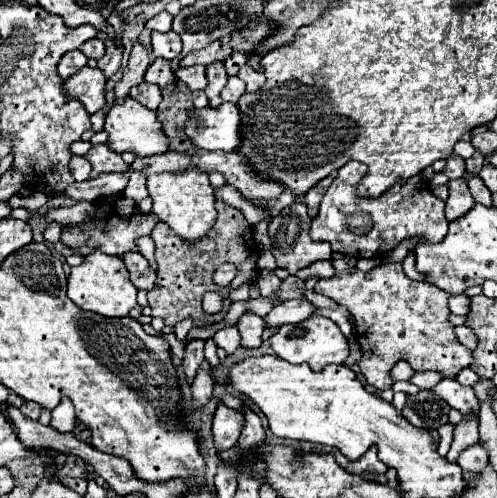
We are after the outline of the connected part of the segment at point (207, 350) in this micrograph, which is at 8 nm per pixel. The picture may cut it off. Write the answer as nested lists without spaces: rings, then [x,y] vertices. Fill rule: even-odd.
[[[211,338],[205,340],[204,356],[209,359],[209,363],[211,363],[211,367],[213,367],[213,369],[217,369],[217,367],[219,367],[219,363],[221,363],[221,361],[219,361],[219,357],[217,357],[217,345],[215,345]]]

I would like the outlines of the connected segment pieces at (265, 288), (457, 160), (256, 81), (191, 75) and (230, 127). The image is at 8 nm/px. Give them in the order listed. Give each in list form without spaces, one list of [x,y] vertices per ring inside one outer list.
[[[269,273],[269,275],[265,275],[265,277],[259,277],[259,279],[257,279],[257,285],[259,285],[259,289],[261,289],[261,295],[273,297],[275,291],[279,289],[279,277],[277,277],[275,273]]]
[[[449,155],[443,173],[445,173],[449,179],[459,179],[459,177],[463,177],[463,173],[465,173],[465,161],[463,161],[459,155]]]
[[[243,65],[237,73],[237,77],[241,77],[247,83],[247,91],[257,91],[263,83],[265,83],[265,75],[261,71],[255,71],[249,65]]]
[[[193,65],[193,67],[179,67],[175,71],[177,79],[187,83],[191,91],[195,89],[205,89],[207,87],[207,77],[205,77],[205,67],[203,65]]]
[[[221,103],[217,109],[213,109],[213,107],[197,109],[195,115],[187,121],[185,133],[191,139],[191,143],[197,145],[199,149],[235,151],[235,147],[239,147],[237,145],[239,143],[239,109],[235,103]]]

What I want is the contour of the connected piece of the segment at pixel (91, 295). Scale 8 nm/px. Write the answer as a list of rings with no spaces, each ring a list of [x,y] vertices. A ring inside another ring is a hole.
[[[93,251],[83,259],[81,265],[71,267],[67,279],[67,295],[85,311],[93,311],[105,317],[127,317],[129,311],[137,305],[137,289],[129,281],[129,271],[121,257],[105,255],[101,251]]]

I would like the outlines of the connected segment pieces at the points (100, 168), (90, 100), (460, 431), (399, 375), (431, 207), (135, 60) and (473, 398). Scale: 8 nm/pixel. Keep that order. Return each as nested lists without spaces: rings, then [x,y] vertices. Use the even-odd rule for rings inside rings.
[[[93,145],[85,159],[91,163],[91,175],[89,179],[99,177],[101,173],[125,173],[131,165],[127,165],[119,153],[111,151],[107,145]]]
[[[83,67],[75,75],[63,81],[63,93],[71,99],[81,101],[85,111],[93,115],[95,111],[103,109],[107,99],[105,99],[105,77],[101,69],[91,69]]]
[[[465,415],[463,421],[455,427],[455,437],[453,437],[453,443],[451,443],[451,449],[447,453],[447,459],[457,459],[459,451],[467,449],[471,443],[477,443],[479,441],[479,417],[469,417]]]
[[[399,361],[395,367],[393,367],[393,371],[391,371],[391,377],[393,377],[393,381],[409,381],[411,377],[413,377],[413,369],[411,369],[411,365],[407,363],[407,361]]]
[[[349,161],[339,169],[337,179],[327,189],[317,219],[311,225],[311,239],[329,241],[335,253],[343,253],[355,259],[369,259],[379,253],[393,251],[403,239],[419,237],[419,243],[441,241],[447,235],[445,203],[435,197],[421,177],[401,179],[389,191],[377,199],[357,197],[356,188],[367,173],[367,166],[359,161]]]
[[[135,41],[131,57],[129,57],[129,65],[123,71],[123,79],[115,85],[115,103],[121,103],[121,99],[125,99],[129,95],[129,89],[133,85],[143,83],[143,75],[145,75],[147,67],[149,67],[147,49],[139,41]]]
[[[441,379],[433,391],[441,397],[445,397],[445,401],[461,411],[461,413],[479,413],[479,399],[473,391],[473,387],[465,387],[453,379]]]

